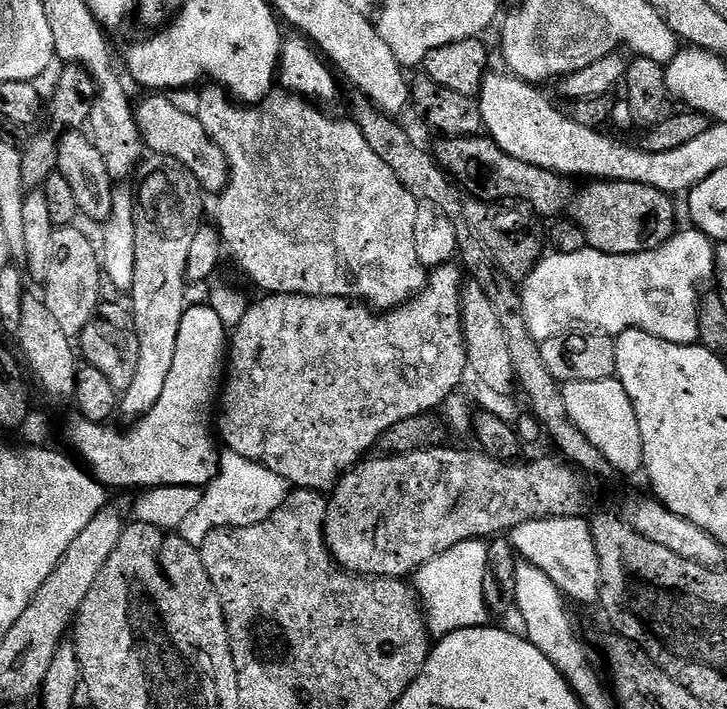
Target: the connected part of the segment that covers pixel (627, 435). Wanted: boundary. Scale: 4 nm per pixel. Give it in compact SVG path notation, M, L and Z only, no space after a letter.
M569 380L563 385L566 414L570 414L570 422L578 426L586 438L598 449L602 458L610 462L613 473L621 472L624 476L638 473L644 466L644 447L642 434L638 430L638 414L634 414L634 406L619 380L599 380L598 382L578 382Z

